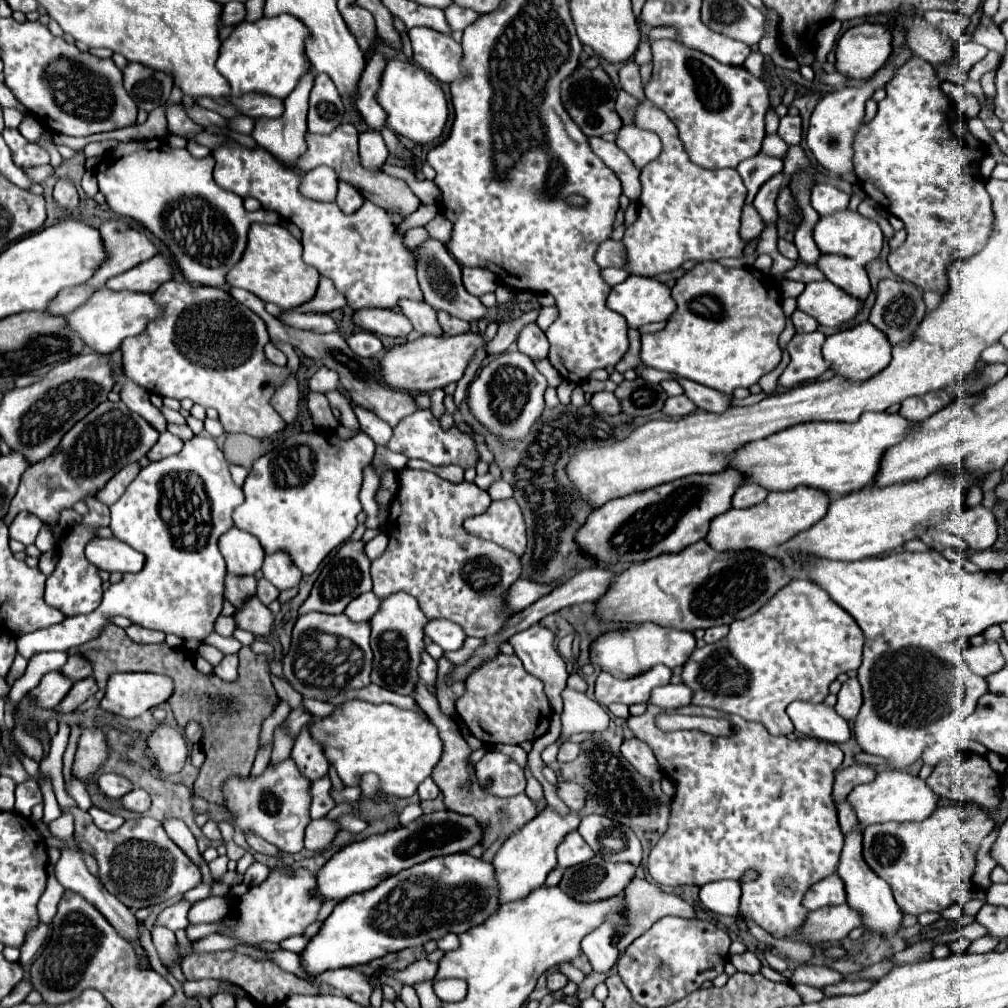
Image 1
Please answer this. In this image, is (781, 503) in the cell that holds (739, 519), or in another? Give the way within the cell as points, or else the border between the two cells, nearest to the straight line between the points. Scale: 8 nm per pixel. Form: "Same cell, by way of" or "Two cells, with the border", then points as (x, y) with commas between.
Same cell, by way of (762, 523)

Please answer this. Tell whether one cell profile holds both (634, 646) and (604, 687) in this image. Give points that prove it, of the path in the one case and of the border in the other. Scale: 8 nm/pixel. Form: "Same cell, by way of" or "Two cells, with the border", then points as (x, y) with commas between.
Two cells, with the border (603, 671), (610, 672), (619, 678), (632, 678), (633, 676), (645, 673), (656, 665), (665, 665), (671, 669)

